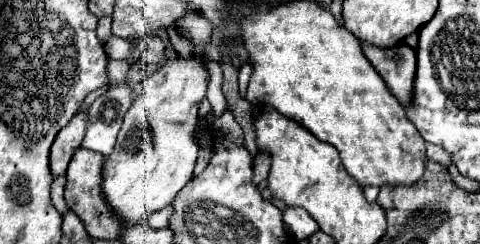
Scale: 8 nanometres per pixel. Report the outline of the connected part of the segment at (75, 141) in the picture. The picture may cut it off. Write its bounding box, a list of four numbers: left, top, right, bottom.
[51,110,89,176]

